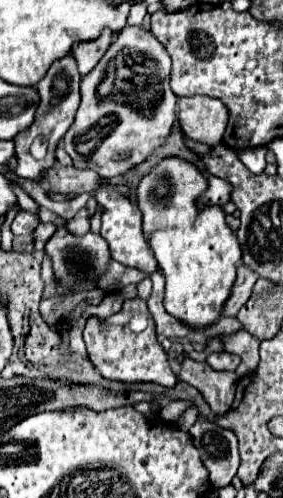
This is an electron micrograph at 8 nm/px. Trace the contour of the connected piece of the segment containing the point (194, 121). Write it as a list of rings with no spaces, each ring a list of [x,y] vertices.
[[[191,96],[179,100],[179,124],[189,140],[219,146],[227,128],[227,108],[209,96]]]

